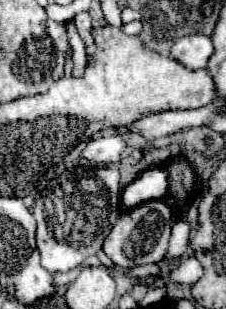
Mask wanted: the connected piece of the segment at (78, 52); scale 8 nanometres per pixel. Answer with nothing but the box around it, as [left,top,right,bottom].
[67,22,87,78]

